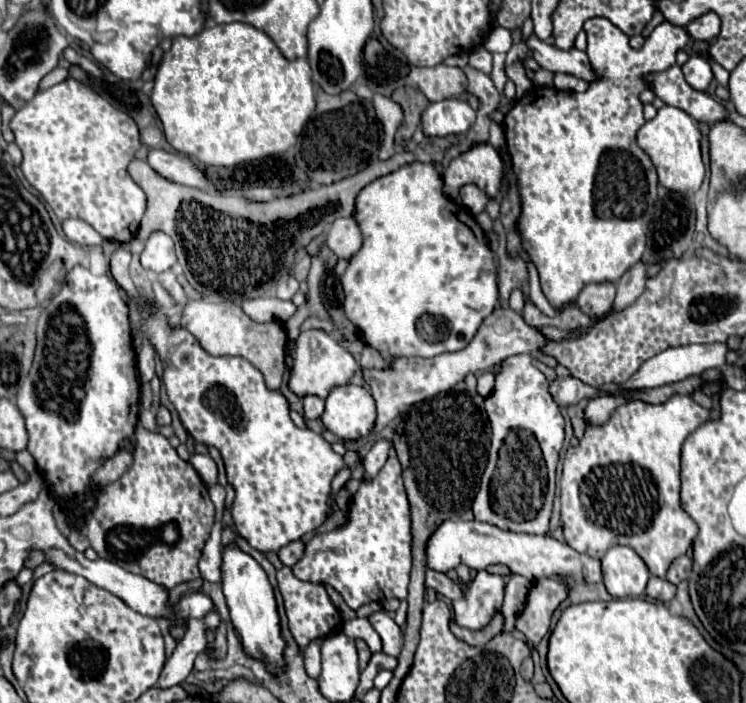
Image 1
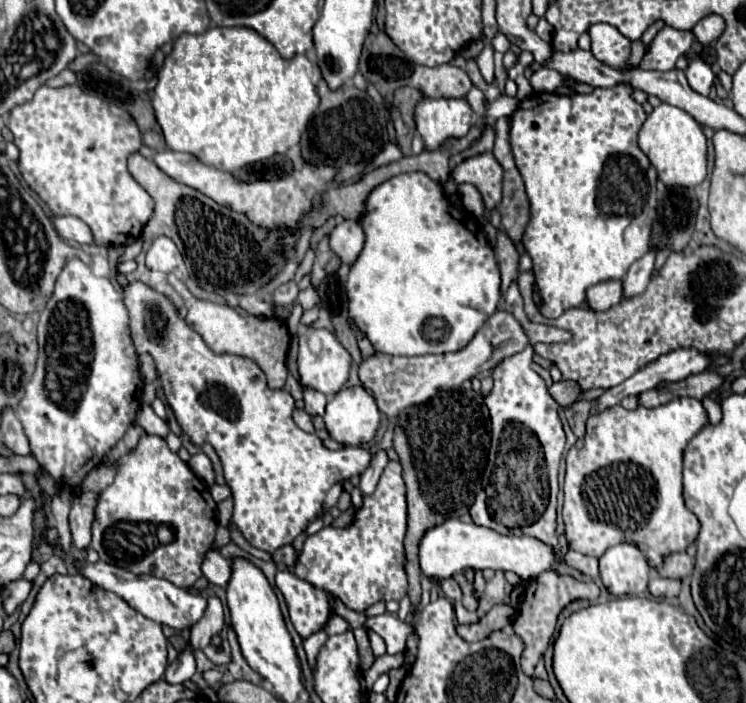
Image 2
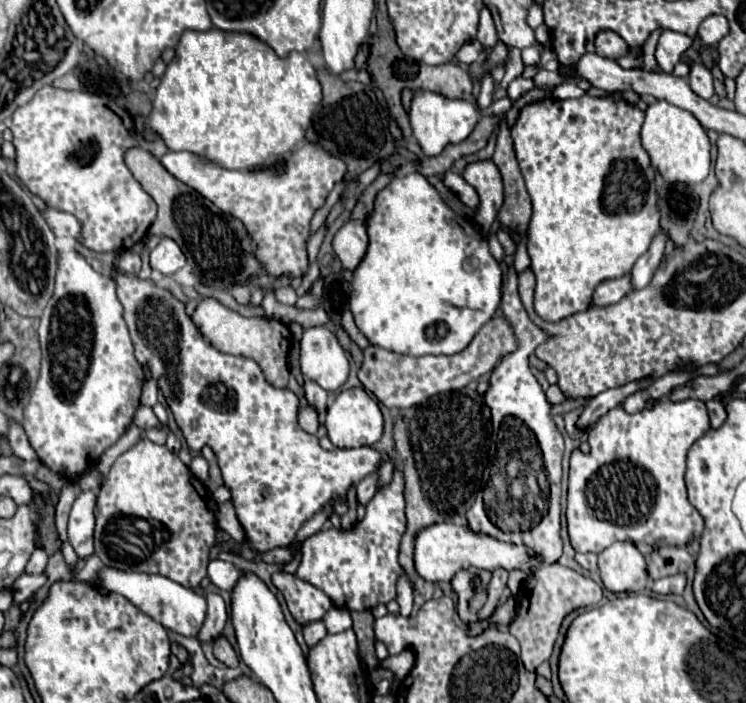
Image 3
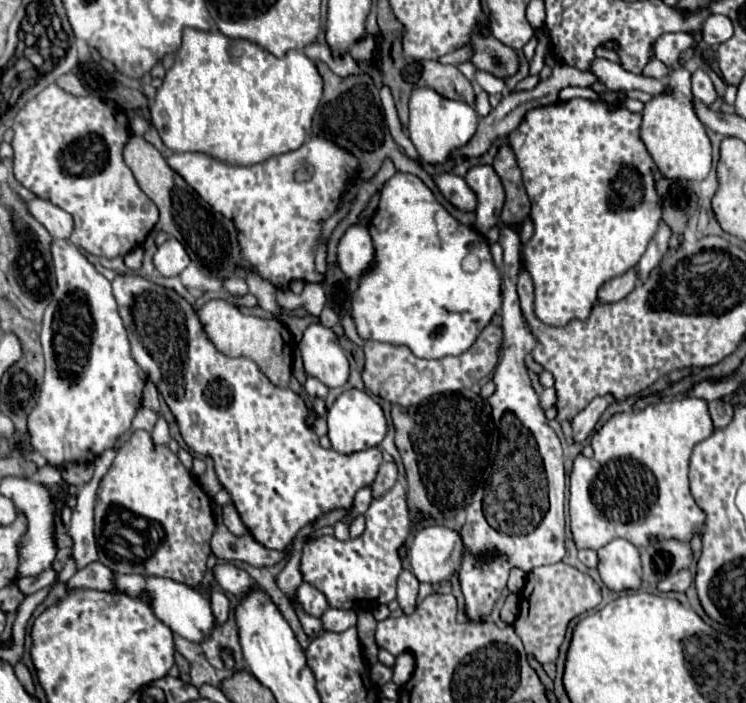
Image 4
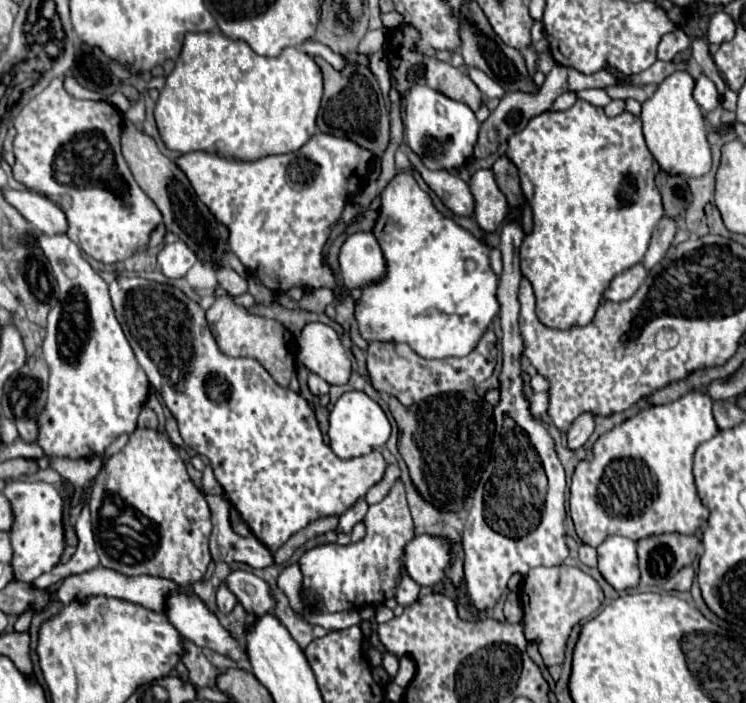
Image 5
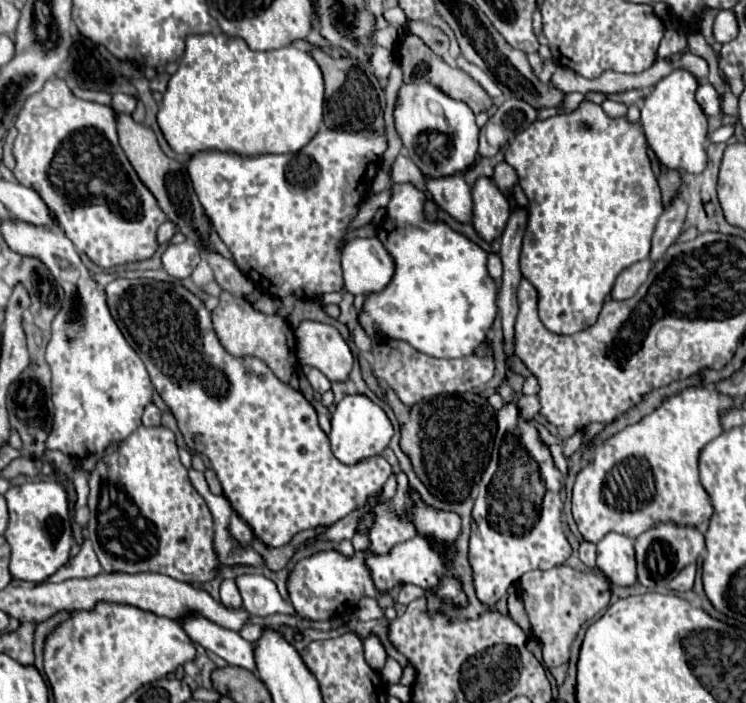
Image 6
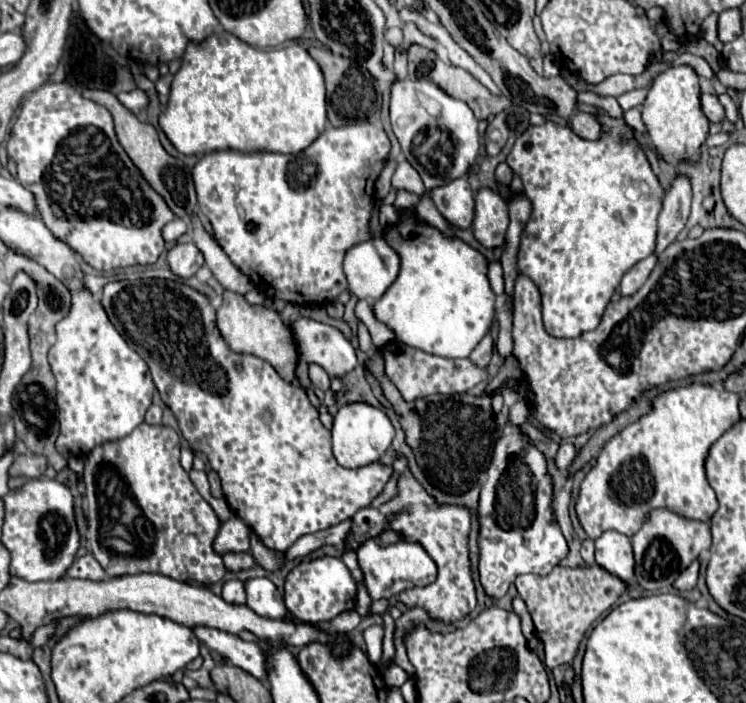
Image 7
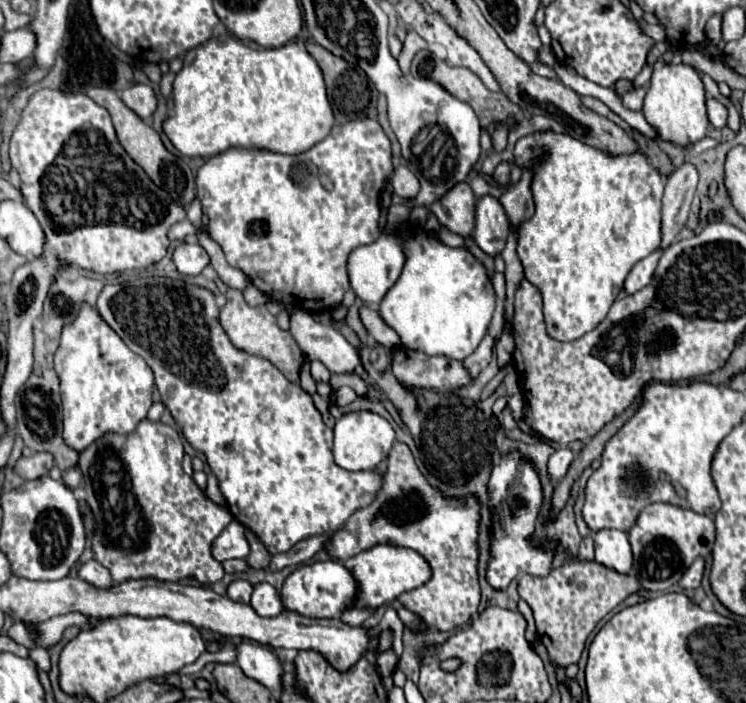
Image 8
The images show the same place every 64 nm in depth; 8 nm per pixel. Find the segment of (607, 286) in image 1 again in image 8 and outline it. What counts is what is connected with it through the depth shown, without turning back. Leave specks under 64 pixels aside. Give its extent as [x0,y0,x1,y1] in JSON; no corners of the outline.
[624,250,662,294]

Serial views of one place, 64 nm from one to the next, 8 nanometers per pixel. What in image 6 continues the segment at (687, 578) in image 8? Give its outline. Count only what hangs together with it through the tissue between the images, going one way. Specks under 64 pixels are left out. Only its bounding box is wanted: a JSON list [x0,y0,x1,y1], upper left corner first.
[668,564,696,590]

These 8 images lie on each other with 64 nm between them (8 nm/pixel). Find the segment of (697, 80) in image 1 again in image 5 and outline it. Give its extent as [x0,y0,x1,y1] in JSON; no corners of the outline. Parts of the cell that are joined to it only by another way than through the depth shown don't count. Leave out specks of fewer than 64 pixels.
[694,74,720,112]

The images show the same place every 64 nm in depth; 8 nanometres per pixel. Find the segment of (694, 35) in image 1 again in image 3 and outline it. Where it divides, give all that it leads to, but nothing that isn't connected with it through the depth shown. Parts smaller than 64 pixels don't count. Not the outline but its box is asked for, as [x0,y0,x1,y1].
[698,16,728,44]

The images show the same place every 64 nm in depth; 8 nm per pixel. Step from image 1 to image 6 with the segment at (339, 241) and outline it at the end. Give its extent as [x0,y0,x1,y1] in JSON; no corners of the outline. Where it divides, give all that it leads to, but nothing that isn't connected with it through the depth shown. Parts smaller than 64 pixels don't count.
[340,238,394,296]

